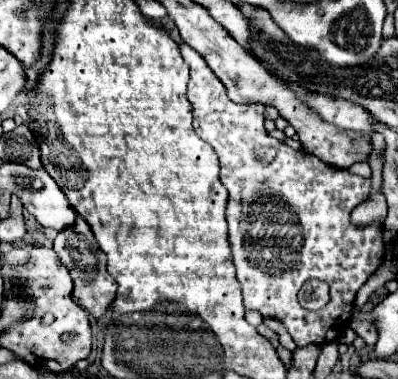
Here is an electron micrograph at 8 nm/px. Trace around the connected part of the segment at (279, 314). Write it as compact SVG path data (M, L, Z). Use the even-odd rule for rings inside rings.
M178 42L178 48L184 56L184 62L190 66L190 82L188 82L188 100L194 108L194 128L196 134L208 142L220 158L220 180L226 186L230 198L226 204L226 220L228 220L228 242L234 256L236 278L242 286L242 298L246 310L256 310L264 320L278 320L294 338L296 346L306 344L324 344L336 340L342 328L350 322L354 298L360 286L372 276L382 254L382 226L372 224L372 228L380 230L380 234L366 234L364 228L356 228L350 224L350 212L360 202L364 202L370 194L370 178L354 176L348 170L338 170L320 158L298 152L288 144L272 138L264 128L264 106L262 104L234 104L228 98L226 86L220 78L210 70L206 60L190 48L186 42ZM256 148L274 148L276 158L268 164L258 160ZM310 278L318 278L328 282L330 286L330 302L320 310L304 310L298 300L298 288Z

